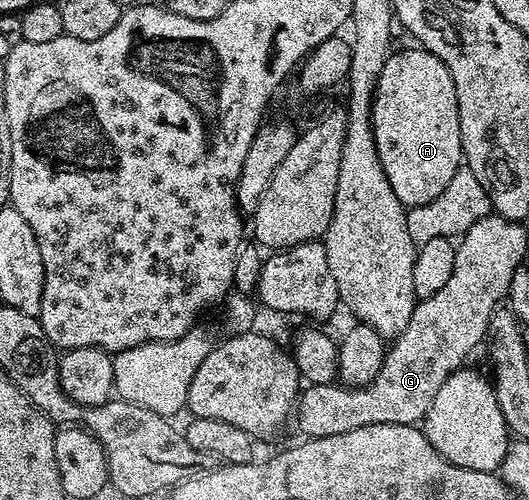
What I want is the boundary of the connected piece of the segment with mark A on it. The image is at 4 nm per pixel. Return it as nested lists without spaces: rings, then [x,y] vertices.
[[[422,46],[414,47],[407,48],[404,52],[392,51],[387,57],[385,70],[381,70],[381,78],[377,82],[371,107],[373,138],[379,161],[385,170],[385,178],[389,178],[393,194],[397,194],[397,198],[408,209],[433,202],[464,163],[457,90],[453,86],[453,78],[445,62],[441,62]]]

